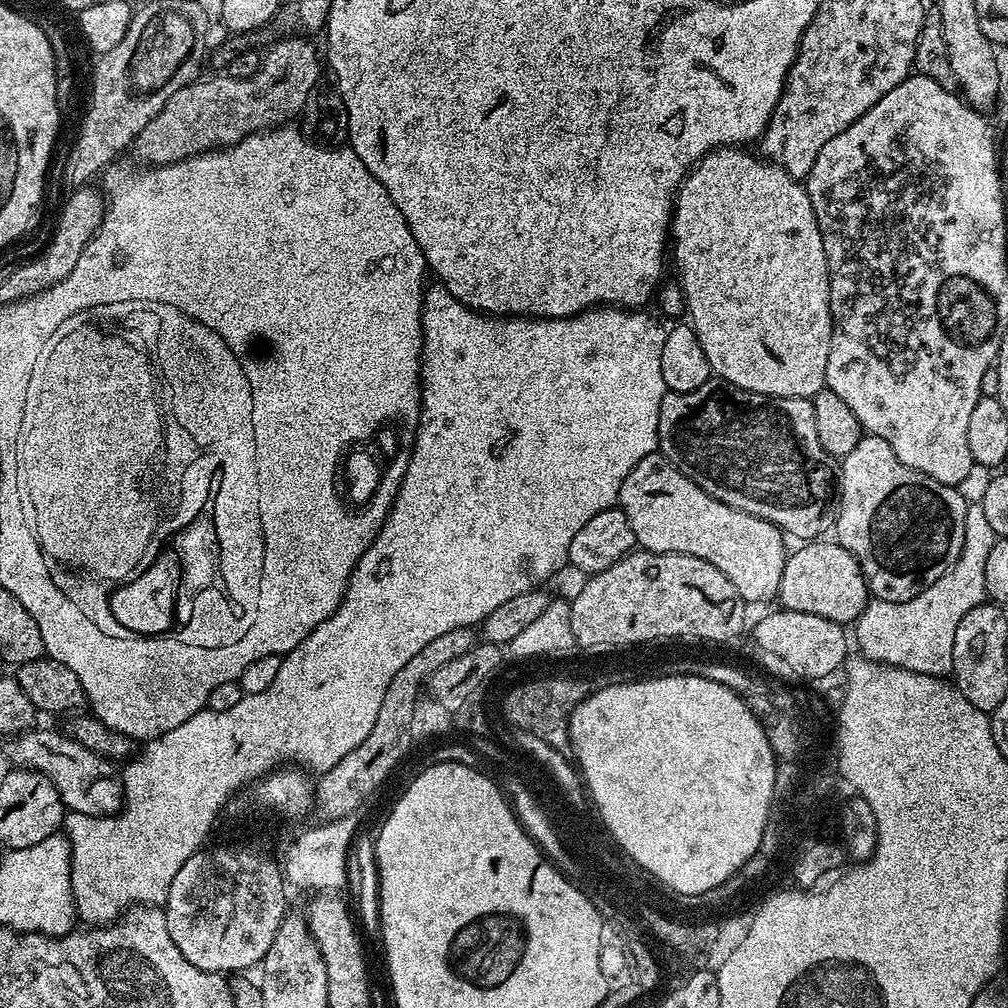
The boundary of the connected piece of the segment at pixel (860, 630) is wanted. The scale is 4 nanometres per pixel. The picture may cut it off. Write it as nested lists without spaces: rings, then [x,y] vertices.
[[[969,503],[962,550],[951,570],[906,602],[869,599],[854,626],[861,655],[914,673],[938,677],[949,675],[953,666],[954,633],[958,623],[974,606],[985,603],[987,599],[985,564],[997,539],[980,503]]]

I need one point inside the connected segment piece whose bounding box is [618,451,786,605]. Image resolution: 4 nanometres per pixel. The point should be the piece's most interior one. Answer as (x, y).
(668, 512)

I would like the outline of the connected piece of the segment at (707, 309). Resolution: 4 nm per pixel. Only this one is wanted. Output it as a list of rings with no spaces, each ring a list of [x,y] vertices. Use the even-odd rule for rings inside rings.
[[[729,146],[707,152],[692,167],[676,190],[670,221],[670,256],[671,259],[672,256],[676,259],[676,272],[680,275],[678,287],[684,294],[684,306],[690,327],[698,334],[698,342],[702,342],[702,351],[706,353],[706,362],[710,362],[713,373],[719,379],[754,394],[811,400],[826,386],[826,358],[830,358],[832,341],[828,263],[826,250],[822,246],[822,234],[818,230],[818,218],[814,218],[814,206],[808,197],[807,187],[797,177],[791,176],[785,168],[771,160],[759,155],[751,156],[743,150],[740,146]]]

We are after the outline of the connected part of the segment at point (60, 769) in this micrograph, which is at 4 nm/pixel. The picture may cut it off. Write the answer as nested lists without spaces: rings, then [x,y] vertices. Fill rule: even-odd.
[[[29,730],[7,741],[4,752],[9,765],[17,768],[33,768],[40,772],[58,790],[65,809],[87,816],[115,816],[124,803],[124,781],[117,765],[104,756],[94,754],[71,735],[60,732],[36,732]]]

